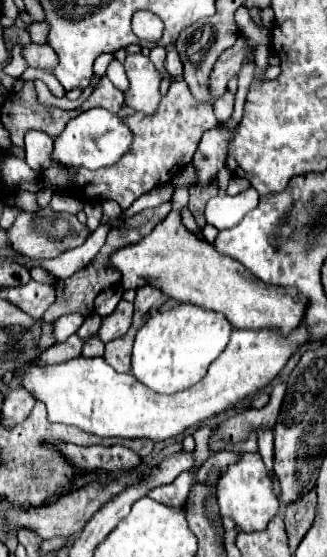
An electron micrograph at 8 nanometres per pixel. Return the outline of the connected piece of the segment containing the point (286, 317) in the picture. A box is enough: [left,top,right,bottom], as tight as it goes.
[108,186,306,334]

